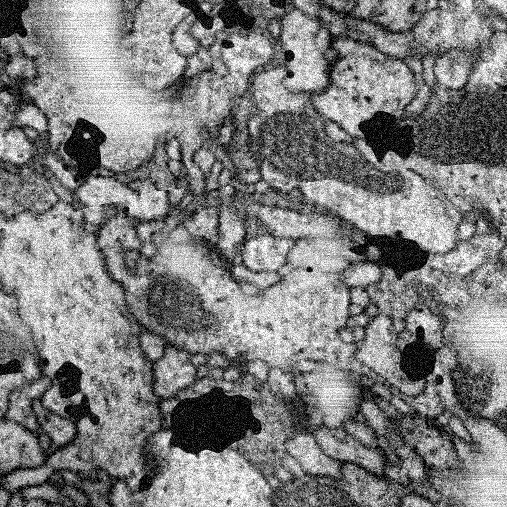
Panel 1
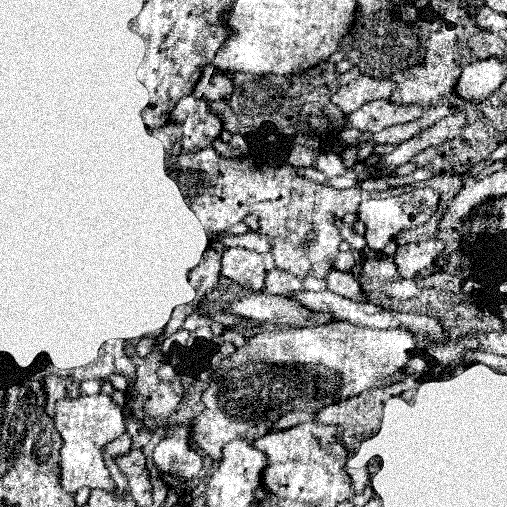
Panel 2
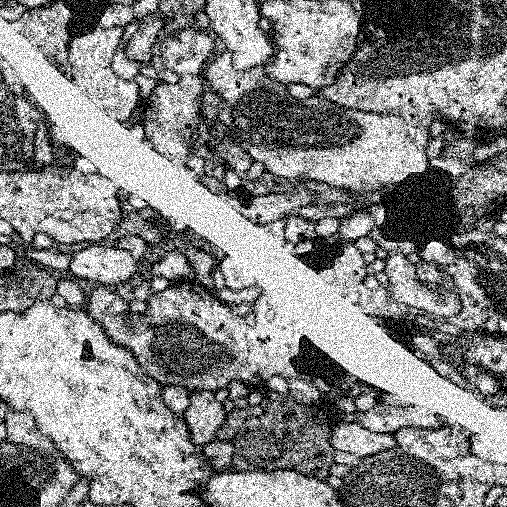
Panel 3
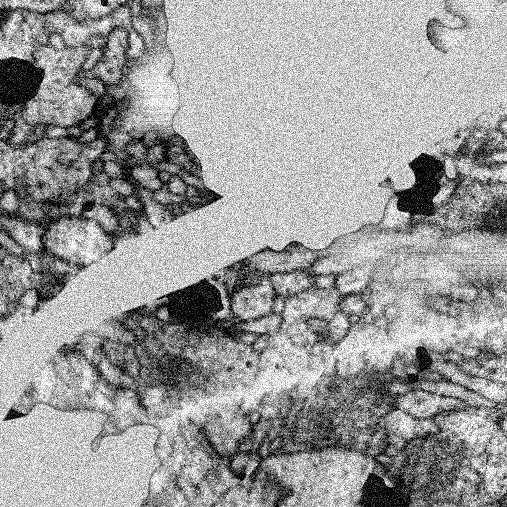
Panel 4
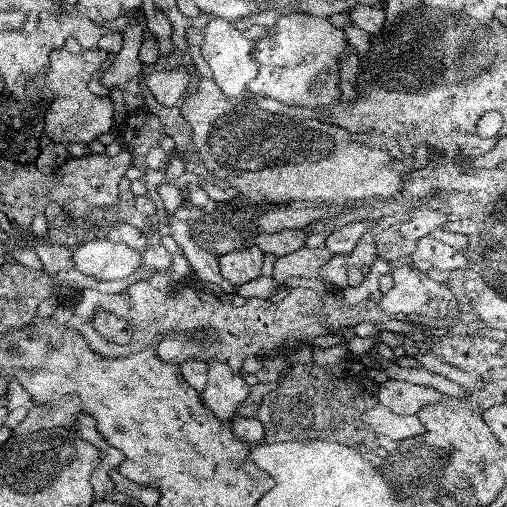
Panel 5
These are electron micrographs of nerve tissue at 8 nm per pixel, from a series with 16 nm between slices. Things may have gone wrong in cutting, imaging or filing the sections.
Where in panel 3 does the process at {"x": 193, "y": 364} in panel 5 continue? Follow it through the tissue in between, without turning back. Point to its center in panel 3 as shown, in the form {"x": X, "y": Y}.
{"x": 177, "y": 399}

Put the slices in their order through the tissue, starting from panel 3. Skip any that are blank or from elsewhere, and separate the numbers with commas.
3, 1, 2, 4, 5

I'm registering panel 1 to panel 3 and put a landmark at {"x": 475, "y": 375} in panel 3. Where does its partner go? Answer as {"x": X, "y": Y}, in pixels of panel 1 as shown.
{"x": 409, "y": 458}

